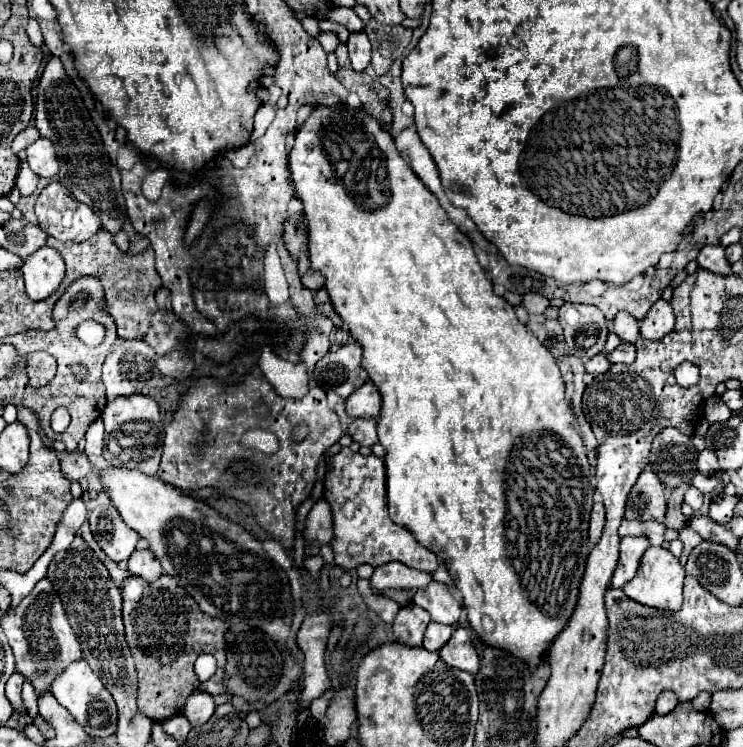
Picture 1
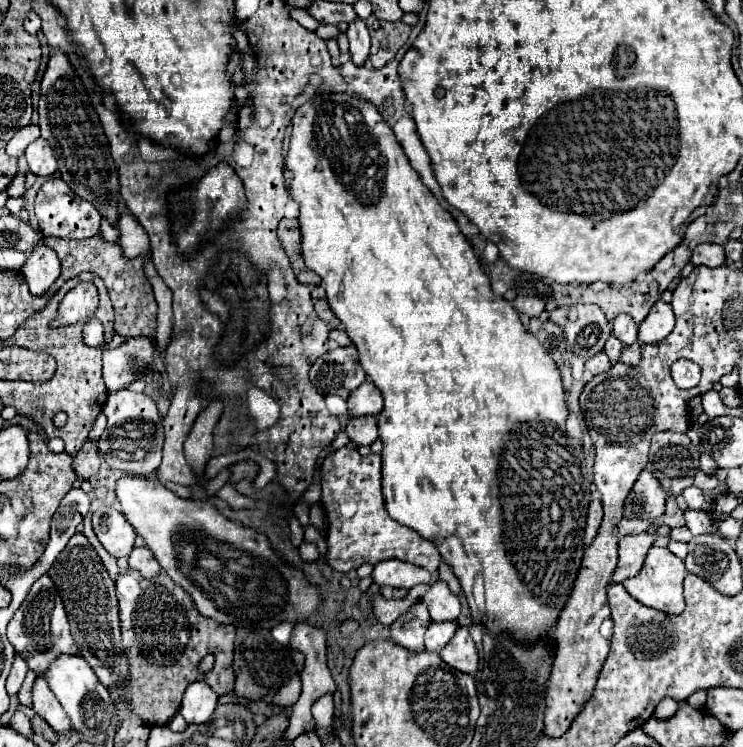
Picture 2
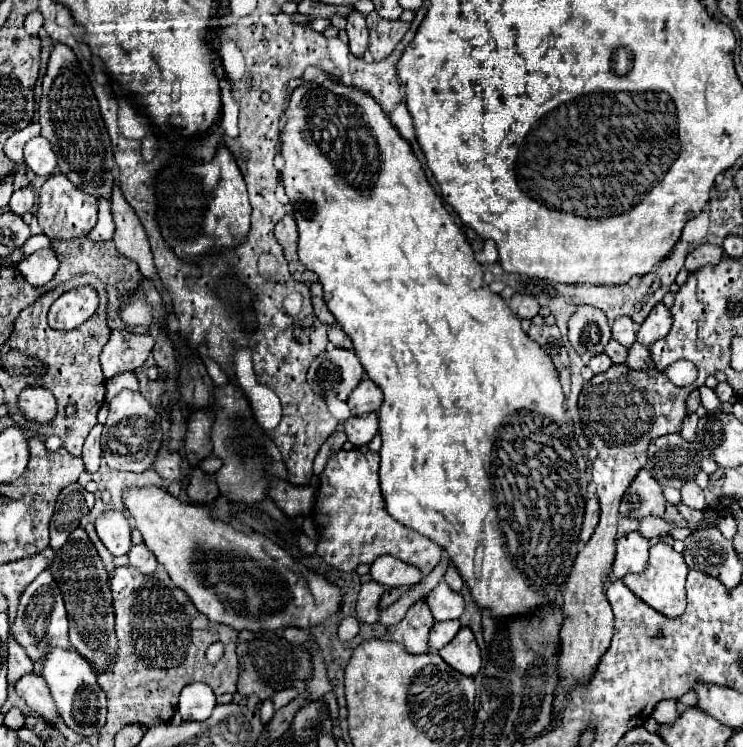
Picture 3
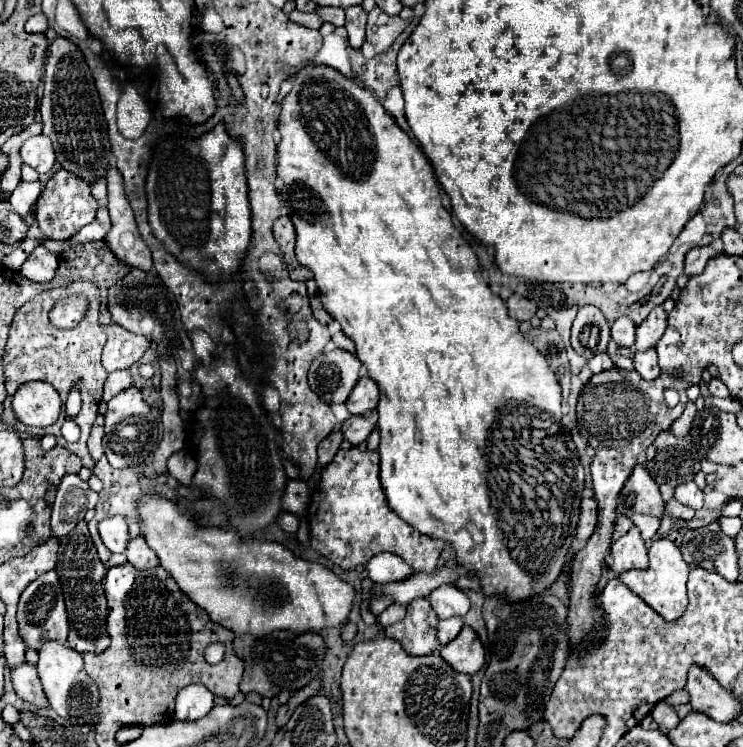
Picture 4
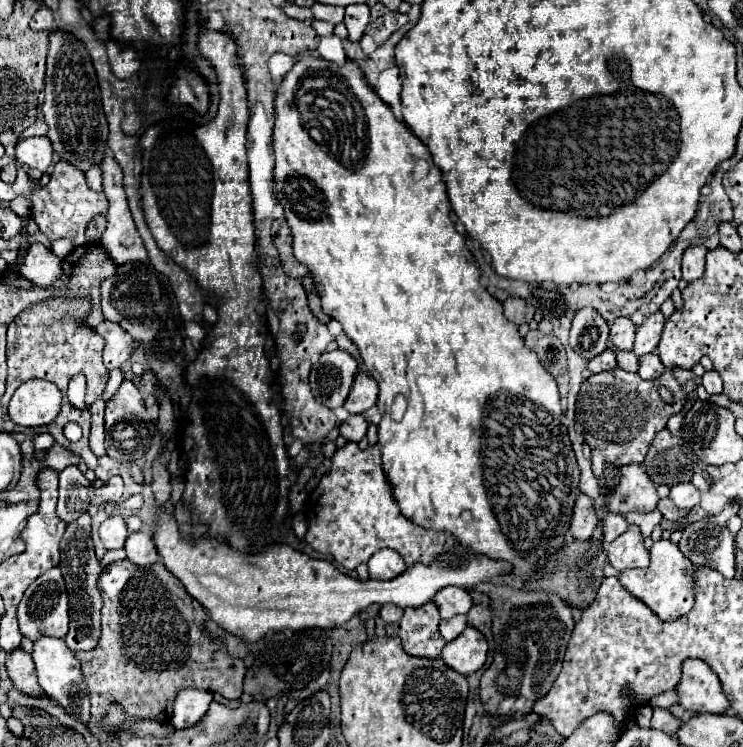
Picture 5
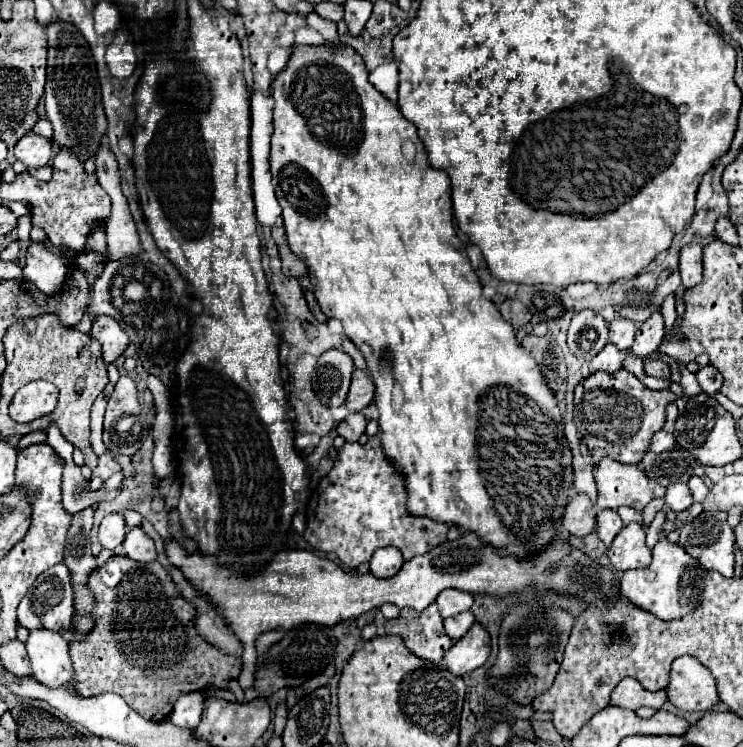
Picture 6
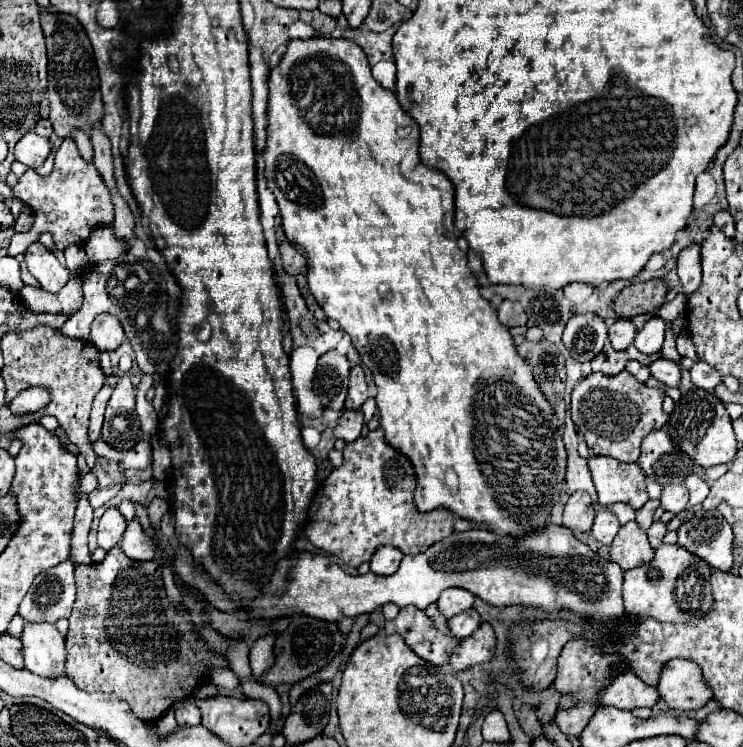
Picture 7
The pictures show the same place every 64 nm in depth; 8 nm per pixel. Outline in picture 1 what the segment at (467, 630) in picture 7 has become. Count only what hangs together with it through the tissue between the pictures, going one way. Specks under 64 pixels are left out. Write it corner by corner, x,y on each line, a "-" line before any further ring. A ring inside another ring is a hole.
430,622
426,628
426,636
424,636
424,648
426,650
440,650
448,642
452,632
454,632
452,626

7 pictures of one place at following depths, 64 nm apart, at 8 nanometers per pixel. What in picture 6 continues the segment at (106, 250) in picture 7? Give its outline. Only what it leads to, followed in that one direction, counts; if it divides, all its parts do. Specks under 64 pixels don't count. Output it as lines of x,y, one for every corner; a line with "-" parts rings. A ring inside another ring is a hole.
94,230
94,232
88,236
86,250
94,250
94,252
102,254
104,258
108,258
108,252
106,252
106,236
104,236
102,230

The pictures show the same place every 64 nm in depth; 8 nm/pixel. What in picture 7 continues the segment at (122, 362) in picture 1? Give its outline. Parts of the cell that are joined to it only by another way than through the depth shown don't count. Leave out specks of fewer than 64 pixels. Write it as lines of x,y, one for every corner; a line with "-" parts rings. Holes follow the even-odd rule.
100,314
94,322
92,322
92,332
90,332
90,340
102,350
102,352
110,352
120,348
122,340
124,340
124,330
120,328
120,322
116,320
116,316
112,314

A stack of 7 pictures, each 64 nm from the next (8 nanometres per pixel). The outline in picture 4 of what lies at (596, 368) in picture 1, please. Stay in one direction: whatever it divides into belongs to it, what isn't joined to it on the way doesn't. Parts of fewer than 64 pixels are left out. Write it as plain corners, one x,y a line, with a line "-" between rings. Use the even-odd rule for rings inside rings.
604,352
604,354
596,354
590,362
588,362
588,368
594,372
594,374
598,374
598,372
606,372
606,370
610,370
614,364
612,364
612,360
610,360
610,356

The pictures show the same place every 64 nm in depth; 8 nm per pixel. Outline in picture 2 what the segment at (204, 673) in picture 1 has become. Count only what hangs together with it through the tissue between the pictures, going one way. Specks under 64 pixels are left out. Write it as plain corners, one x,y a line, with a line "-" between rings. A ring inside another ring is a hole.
198,680
186,688
180,714
186,718
188,724
204,724
208,722
216,706
218,696
212,692
212,688
208,688
206,682

